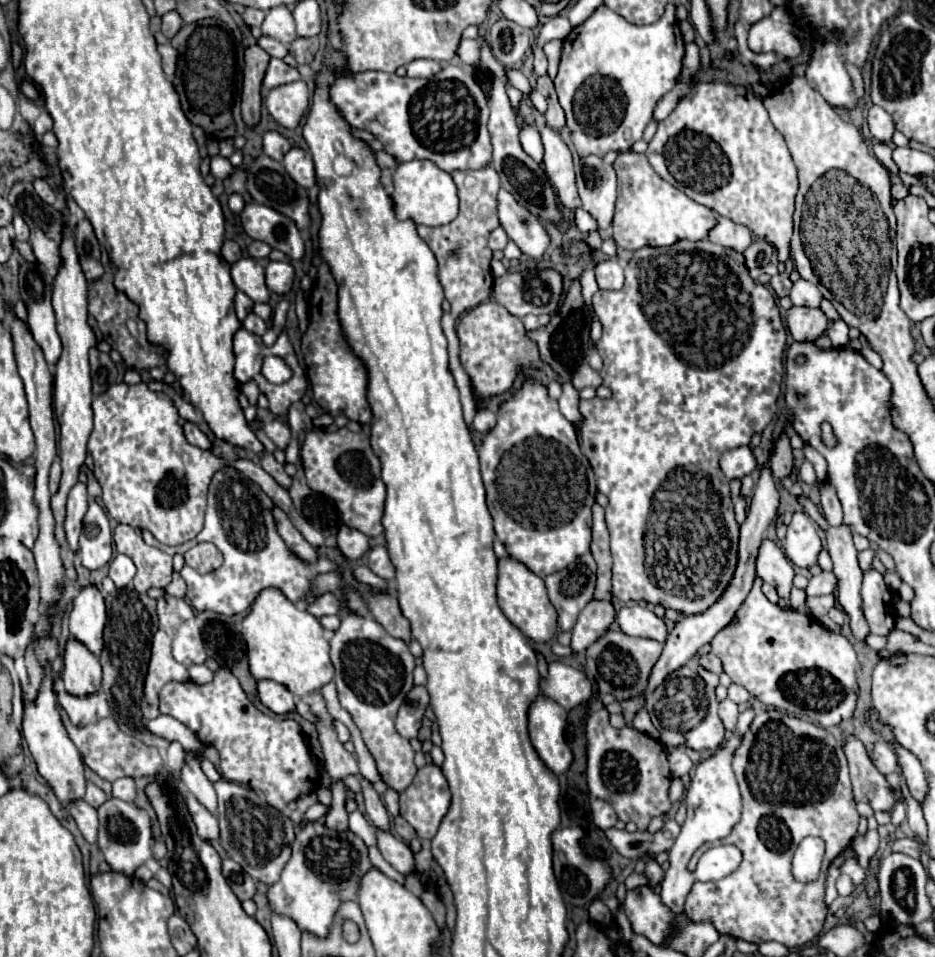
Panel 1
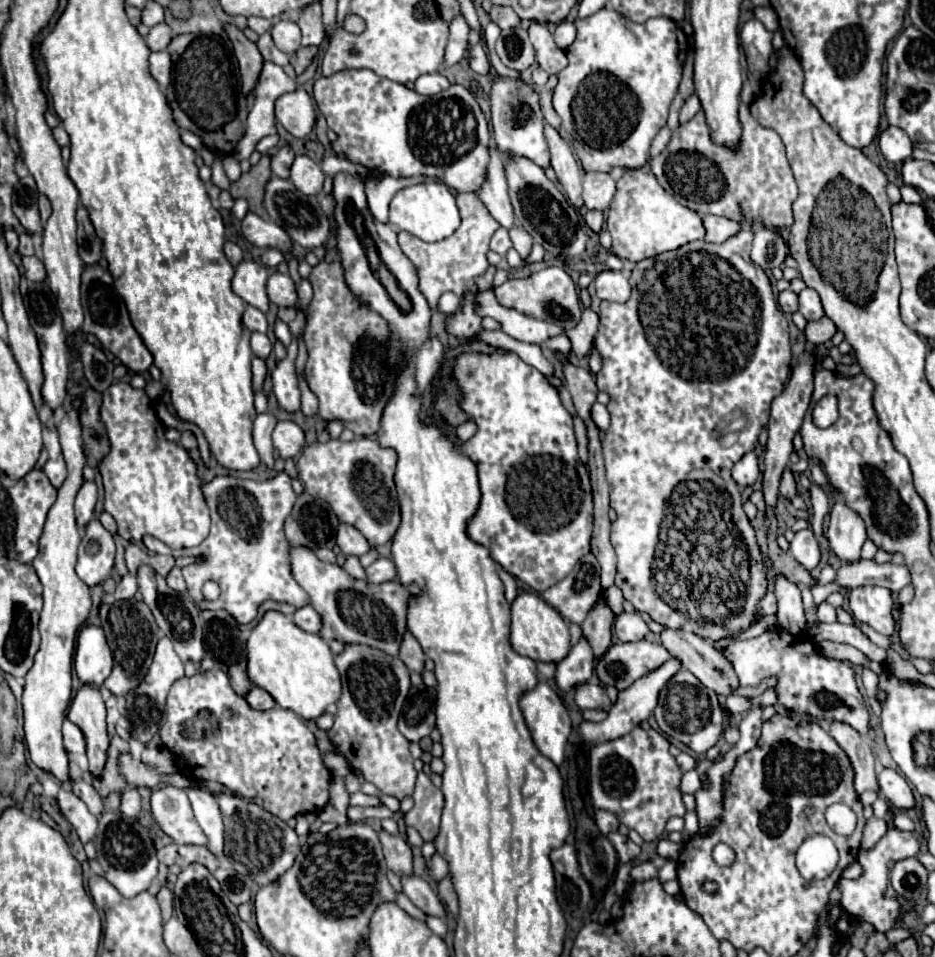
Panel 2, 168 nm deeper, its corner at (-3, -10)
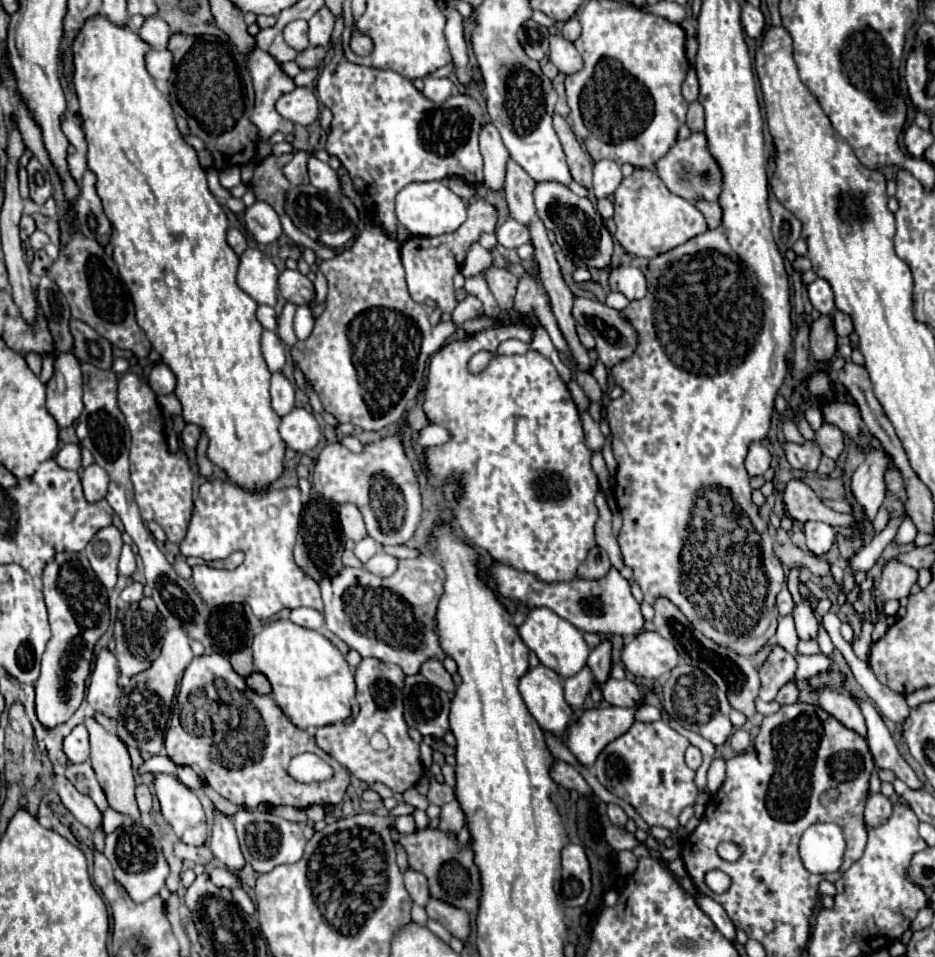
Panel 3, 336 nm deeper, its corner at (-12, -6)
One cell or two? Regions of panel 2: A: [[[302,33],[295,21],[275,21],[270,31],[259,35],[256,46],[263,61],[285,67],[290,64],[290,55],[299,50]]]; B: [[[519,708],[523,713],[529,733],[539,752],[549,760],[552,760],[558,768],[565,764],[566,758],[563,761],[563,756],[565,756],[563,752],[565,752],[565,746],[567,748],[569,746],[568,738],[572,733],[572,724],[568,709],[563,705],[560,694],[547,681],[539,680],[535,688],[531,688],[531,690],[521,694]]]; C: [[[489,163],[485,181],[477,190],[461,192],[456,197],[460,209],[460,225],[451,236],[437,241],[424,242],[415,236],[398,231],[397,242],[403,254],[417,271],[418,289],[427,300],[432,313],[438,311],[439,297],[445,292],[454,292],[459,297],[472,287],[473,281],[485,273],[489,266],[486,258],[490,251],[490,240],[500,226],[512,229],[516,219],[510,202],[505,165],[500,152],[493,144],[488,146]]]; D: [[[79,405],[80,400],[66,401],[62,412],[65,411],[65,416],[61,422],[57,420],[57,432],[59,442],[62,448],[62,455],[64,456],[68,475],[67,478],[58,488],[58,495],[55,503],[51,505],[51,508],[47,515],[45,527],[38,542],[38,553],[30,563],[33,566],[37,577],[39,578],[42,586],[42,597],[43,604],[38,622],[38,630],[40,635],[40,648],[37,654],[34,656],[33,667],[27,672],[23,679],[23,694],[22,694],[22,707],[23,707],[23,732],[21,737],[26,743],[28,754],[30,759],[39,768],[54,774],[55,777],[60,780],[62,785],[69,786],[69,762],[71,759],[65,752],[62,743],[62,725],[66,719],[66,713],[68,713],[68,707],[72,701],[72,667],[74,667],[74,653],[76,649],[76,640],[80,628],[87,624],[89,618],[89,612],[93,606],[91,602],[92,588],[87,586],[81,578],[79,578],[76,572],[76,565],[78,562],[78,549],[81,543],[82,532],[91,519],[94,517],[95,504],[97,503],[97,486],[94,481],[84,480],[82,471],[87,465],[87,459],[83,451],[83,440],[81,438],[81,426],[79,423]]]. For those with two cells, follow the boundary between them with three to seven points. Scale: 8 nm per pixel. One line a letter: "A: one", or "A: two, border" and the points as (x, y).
A: two, border (270, 31), (273, 42), (284, 53), (289, 55)
B: one
C: two, border (474, 191), (473, 193), (500, 225)
D: two, border (84, 480), (78, 489), (73, 503), (75, 522), (81, 532)

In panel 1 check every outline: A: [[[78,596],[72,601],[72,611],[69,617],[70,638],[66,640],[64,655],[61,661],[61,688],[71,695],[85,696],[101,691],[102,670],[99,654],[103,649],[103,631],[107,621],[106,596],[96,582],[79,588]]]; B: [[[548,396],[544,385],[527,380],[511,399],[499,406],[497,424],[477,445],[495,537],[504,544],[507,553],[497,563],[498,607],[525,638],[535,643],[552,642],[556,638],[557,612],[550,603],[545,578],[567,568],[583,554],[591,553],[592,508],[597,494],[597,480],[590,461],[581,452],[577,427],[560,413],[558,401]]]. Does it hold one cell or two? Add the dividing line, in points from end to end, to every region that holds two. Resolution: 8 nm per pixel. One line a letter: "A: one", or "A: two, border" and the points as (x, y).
A: two, border (71, 637), (81, 641), (98, 656)
B: two, border (507, 555), (521, 561), (544, 579)

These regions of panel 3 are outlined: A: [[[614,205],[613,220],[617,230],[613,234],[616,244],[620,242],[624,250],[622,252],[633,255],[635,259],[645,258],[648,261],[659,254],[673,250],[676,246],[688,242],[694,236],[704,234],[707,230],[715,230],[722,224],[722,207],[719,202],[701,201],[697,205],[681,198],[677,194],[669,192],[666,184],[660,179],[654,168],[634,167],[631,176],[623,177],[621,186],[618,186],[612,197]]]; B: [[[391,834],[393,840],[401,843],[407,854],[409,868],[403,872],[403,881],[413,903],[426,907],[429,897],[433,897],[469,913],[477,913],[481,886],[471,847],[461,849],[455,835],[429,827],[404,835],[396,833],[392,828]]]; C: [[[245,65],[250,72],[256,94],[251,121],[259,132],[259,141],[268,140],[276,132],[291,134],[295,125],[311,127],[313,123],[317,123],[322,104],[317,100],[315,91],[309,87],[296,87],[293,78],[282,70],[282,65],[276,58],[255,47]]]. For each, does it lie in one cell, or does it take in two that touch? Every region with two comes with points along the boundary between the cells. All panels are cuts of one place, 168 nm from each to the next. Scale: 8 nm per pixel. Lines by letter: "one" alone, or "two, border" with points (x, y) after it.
A: two, border (696, 205), (695, 207), (703, 215), (709, 229)
B: two, border (409, 867), (420, 871), (425, 876), (429, 896)
C: two, border (296, 88), (286, 92), (275, 103), (275, 109), (294, 125)

